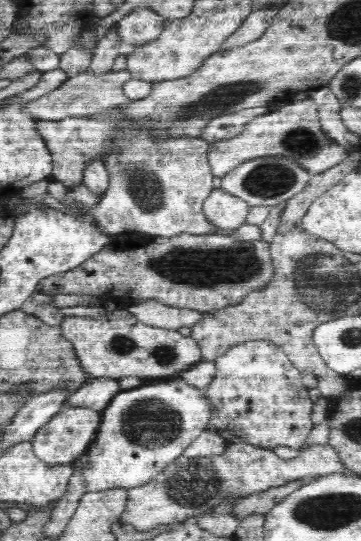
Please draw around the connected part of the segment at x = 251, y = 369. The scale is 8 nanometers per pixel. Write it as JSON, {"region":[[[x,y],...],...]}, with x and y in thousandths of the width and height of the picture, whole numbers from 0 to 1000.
{"region":[[[693,628],[634,643],[593,669],[598,693],[560,723],[587,752],[573,793],[623,810],[632,819],[679,817],[737,830],[798,824],[831,832],[867,791],[861,762],[870,745],[853,717],[837,708],[837,688],[789,658],[787,645],[742,628]]]}

